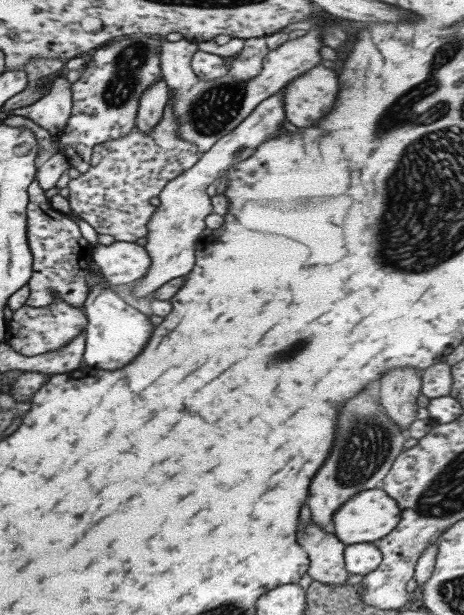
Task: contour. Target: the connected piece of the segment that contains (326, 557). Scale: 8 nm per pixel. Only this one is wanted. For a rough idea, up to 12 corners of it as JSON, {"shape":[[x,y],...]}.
{"shape":[[312,521],[298,523],[314,582],[346,585],[344,544]]}

